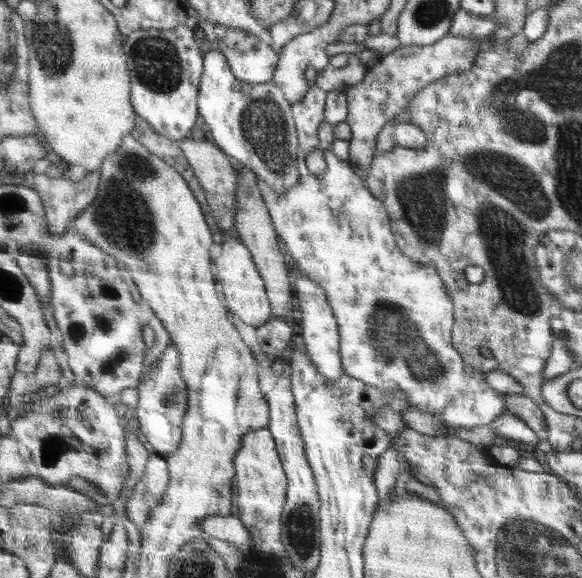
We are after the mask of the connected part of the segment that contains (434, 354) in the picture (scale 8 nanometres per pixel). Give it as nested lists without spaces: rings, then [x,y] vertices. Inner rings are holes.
[[[313,84],[308,86],[298,102],[291,103],[298,139],[299,182],[285,194],[275,194],[260,180],[257,185],[291,269],[295,264],[301,274],[322,286],[326,293],[338,327],[343,374],[383,393],[403,392],[412,410],[436,416],[447,429],[492,424],[506,412],[505,396],[490,388],[485,381],[485,374],[468,366],[454,349],[451,332],[455,304],[446,295],[435,266],[412,264],[400,252],[400,248],[394,244],[394,234],[390,232],[390,220],[382,201],[373,197],[350,164],[338,159],[331,149],[323,149],[326,170],[322,174],[316,176],[306,170],[306,156],[319,146],[317,130],[323,121],[326,97],[326,92]]]

